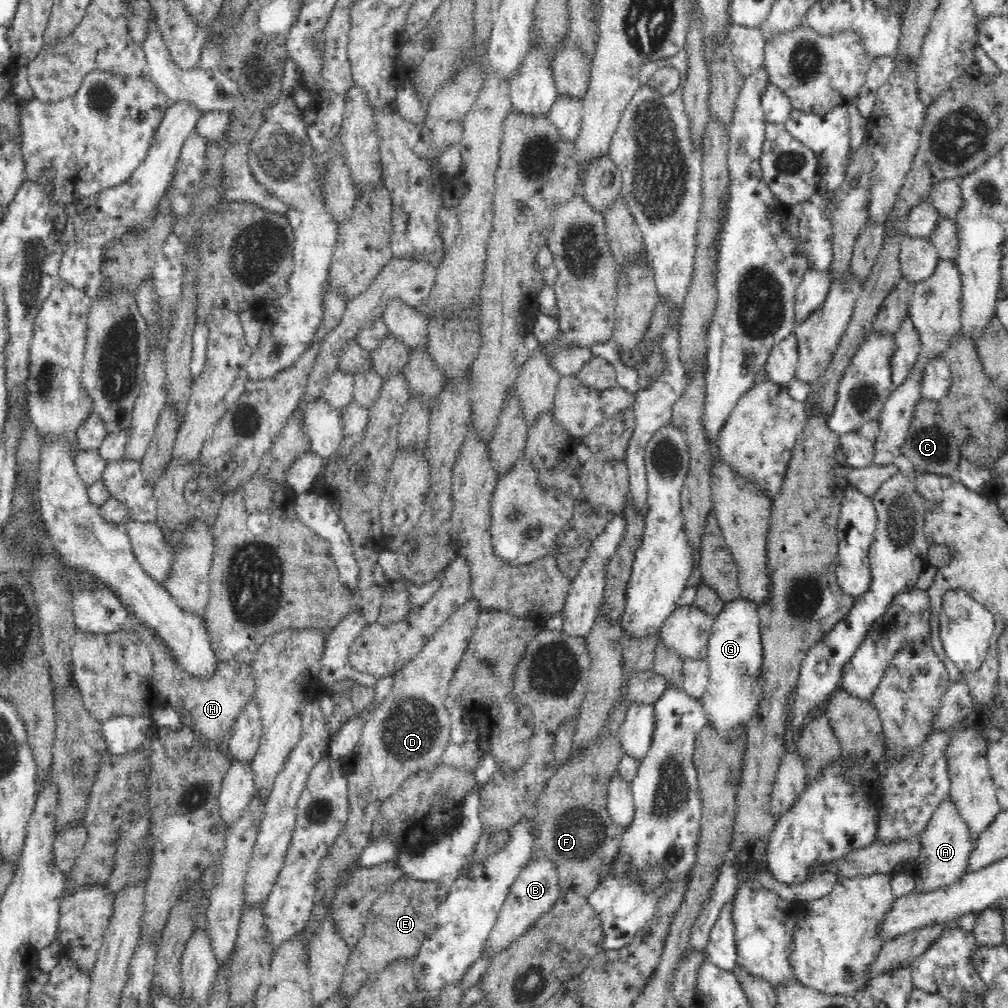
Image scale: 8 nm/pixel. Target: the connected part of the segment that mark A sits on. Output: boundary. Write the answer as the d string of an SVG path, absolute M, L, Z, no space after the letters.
M950 800L942 801L934 811L930 822L919 835L922 844L920 858L914 865L913 877L916 879L916 893L932 892L960 880L966 874L970 852L974 848L970 829L962 818L958 807Z

